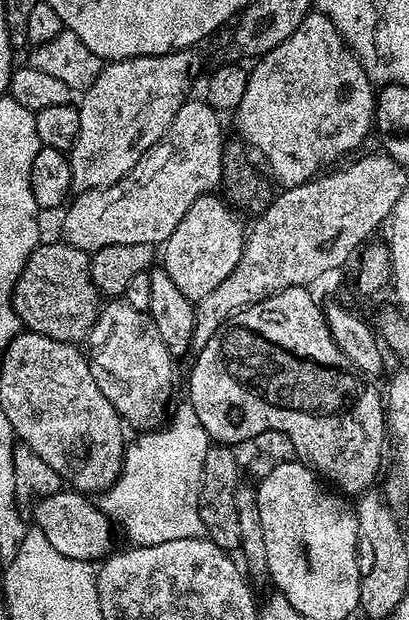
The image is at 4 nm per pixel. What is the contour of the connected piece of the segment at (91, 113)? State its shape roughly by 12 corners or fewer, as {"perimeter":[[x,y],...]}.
{"perimeter":[[199,51],[113,60],[78,100],[77,193],[166,134]]}

